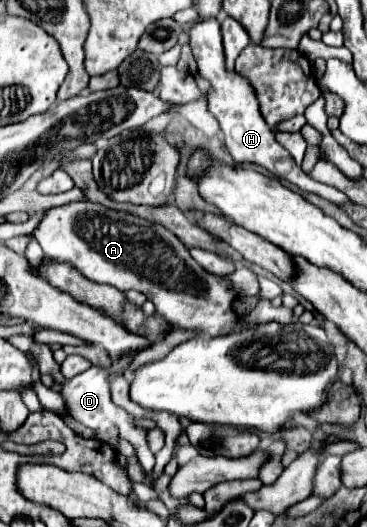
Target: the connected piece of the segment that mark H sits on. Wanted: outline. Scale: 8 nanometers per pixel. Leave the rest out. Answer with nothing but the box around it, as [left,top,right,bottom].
[188,18,350,206]

